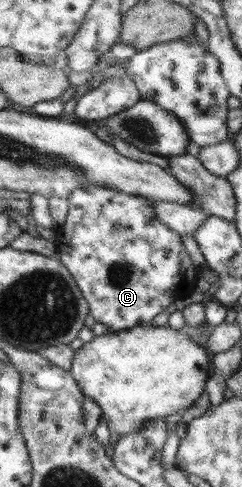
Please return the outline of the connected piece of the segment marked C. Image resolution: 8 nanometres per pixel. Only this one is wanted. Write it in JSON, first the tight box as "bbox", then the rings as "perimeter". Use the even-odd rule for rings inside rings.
{"bbox":[55,186,200,333],"perimeter":[[[80,186],[67,198],[68,216],[57,228],[55,250],[59,261],[70,271],[82,296],[89,306],[89,316],[106,325],[106,332],[114,333],[151,324],[155,316],[176,300],[191,295],[200,278],[200,268],[185,251],[178,232],[170,230],[156,218],[153,204],[156,200],[134,196],[103,186]]]}

